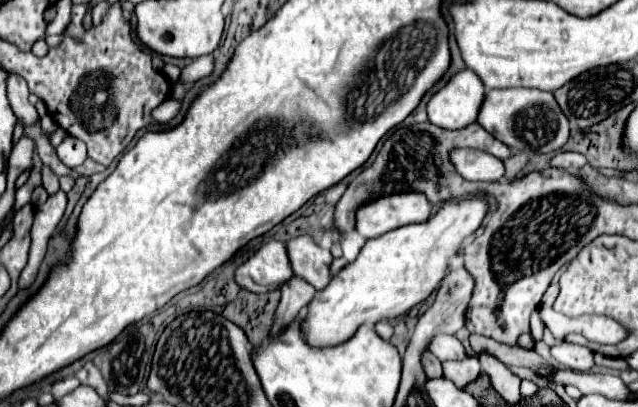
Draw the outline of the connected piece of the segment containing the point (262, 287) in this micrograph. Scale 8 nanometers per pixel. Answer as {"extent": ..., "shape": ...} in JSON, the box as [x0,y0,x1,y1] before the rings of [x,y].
{"extent":[235,241,291,293],"shape":[[[281,241],[265,243],[235,271],[237,285],[253,293],[275,291],[291,277],[291,263],[287,259],[285,243]]]}

